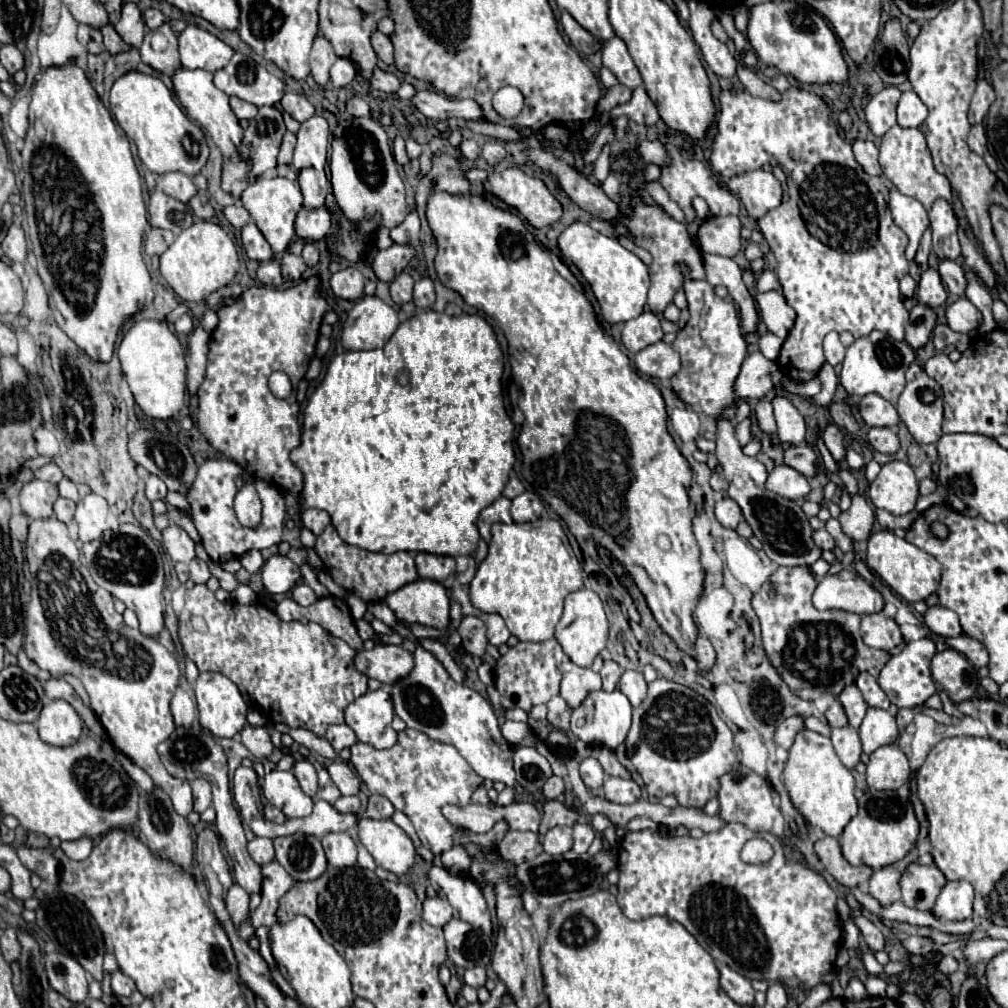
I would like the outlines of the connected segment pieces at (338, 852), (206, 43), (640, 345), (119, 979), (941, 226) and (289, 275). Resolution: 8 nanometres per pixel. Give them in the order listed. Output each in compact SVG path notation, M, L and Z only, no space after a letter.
M347 832L327 834L321 838L321 844L327 854L327 864L335 868L347 868L357 864L357 848Z
M189 24L179 34L181 64L189 70L203 68L209 72L217 72L229 64L233 54L235 52L231 46L227 46L207 30L201 30L199 26Z
M645 310L641 316L627 320L621 332L621 342L627 350L639 352L649 344L655 344L663 338L659 316L651 310Z
M117 970L111 974L111 988L113 988L115 996L127 996L129 998L135 992L135 982L129 976L125 976L121 970Z
M937 200L929 212L929 222L933 232L933 252L939 258L957 260L961 256L961 246L957 240L957 220L951 204Z
M285 252L285 254L281 256L281 268L283 268L283 278L285 278L287 282L297 282L297 280L301 280L303 272L307 270L303 258L301 258L301 256L295 256L295 254L291 254L291 252Z

